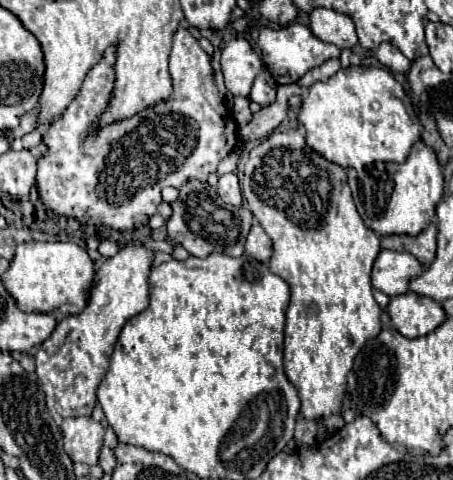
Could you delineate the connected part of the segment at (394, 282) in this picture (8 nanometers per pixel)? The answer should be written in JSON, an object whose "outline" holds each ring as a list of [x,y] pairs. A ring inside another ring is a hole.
{"outline":[[[382,250],[372,268],[372,286],[388,296],[408,292],[408,282],[422,274],[420,262],[408,252]]]}

